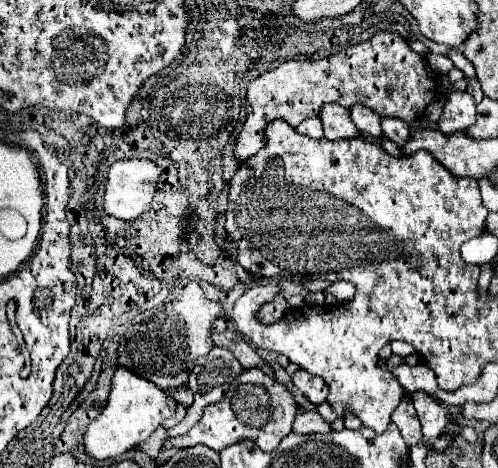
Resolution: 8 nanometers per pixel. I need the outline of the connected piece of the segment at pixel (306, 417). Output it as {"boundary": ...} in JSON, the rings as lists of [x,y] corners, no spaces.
{"boundary":[[[315,410],[299,412],[299,416],[295,416],[295,422],[293,422],[293,432],[299,432],[299,434],[317,434],[317,432],[329,432],[329,430],[331,430],[329,422],[325,422]]]}

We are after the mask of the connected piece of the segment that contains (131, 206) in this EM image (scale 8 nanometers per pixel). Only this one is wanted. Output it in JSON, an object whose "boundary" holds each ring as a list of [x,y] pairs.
{"boundary":[[[117,160],[111,164],[105,182],[105,196],[103,196],[103,210],[105,214],[121,220],[135,220],[145,210],[157,192],[157,180],[161,176],[161,168],[151,160]]]}

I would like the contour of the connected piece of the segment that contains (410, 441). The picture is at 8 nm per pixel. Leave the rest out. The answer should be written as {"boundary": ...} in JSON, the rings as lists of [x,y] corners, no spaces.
{"boundary":[[[403,396],[403,400],[391,416],[391,421],[397,425],[403,440],[407,442],[407,446],[425,444],[425,438],[421,434],[421,424],[415,416],[415,408],[413,408],[409,396]]]}

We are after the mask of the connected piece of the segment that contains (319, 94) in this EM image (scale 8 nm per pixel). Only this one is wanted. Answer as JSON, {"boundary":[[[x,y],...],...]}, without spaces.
{"boundary":[[[377,32],[371,40],[351,46],[339,54],[333,54],[315,62],[285,62],[279,68],[261,74],[247,84],[247,120],[237,136],[233,158],[243,162],[263,148],[265,126],[281,118],[289,126],[297,128],[303,120],[319,116],[323,104],[337,102],[345,108],[351,104],[363,104],[379,116],[403,118],[413,122],[435,100],[439,92],[439,74],[431,70],[427,60],[413,52],[409,44],[393,32]]]}

